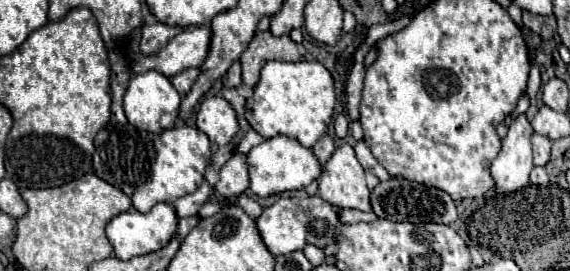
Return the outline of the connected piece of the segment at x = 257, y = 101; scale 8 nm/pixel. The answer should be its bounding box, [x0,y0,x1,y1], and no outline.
[245,61,335,147]

